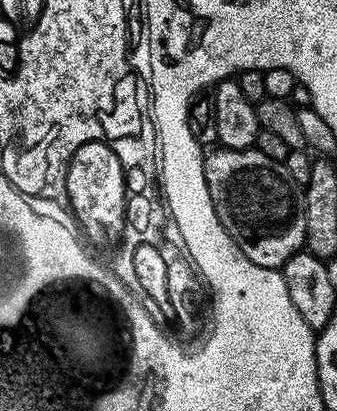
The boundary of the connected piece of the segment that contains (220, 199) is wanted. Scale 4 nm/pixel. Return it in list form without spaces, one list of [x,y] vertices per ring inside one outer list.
[[[216,147],[204,158],[204,175],[222,227],[250,263],[258,263],[263,269],[283,270],[286,262],[305,248],[302,193],[283,163],[262,155],[255,147]]]

